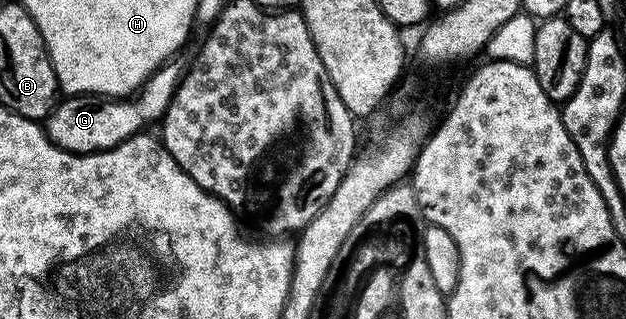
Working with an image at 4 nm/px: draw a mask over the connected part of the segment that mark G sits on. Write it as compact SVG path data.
M174 58L161 65L132 98L106 98L96 94L69 94L60 102L54 103L52 112L45 117L43 127L45 135L52 140L55 146L59 146L68 152L78 152L81 156L88 152L105 152L108 148L114 148L130 137L144 133L148 124L156 125L165 115L167 106L175 94L183 75L183 64L180 59Z

